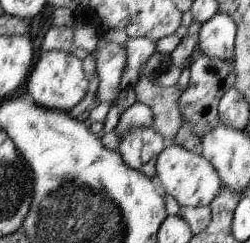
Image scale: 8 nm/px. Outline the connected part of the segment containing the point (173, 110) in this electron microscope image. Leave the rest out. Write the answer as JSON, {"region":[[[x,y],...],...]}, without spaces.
{"region":[[[141,76],[134,87],[137,100],[146,104],[154,116],[154,129],[163,137],[175,139],[182,126],[178,99],[182,95],[177,85],[163,87],[156,77]]]}

